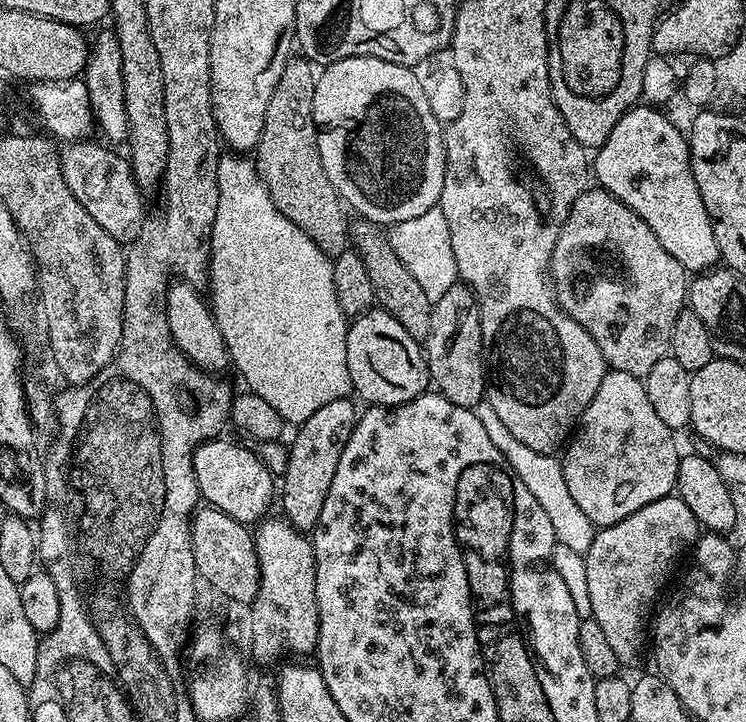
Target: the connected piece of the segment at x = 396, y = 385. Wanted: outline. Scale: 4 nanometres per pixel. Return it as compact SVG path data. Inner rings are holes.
M379 306L360 313L349 323L346 334L346 366L350 370L352 392L360 395L362 399L368 400L364 402L372 406L408 404L414 398L423 396L430 384L428 361L421 341L406 334L402 322L398 322L398 318L394 318Z

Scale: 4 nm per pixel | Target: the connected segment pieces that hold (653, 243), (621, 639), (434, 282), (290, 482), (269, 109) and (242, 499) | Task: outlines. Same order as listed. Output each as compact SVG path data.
M599 186L589 187L579 196L552 251L550 276L560 309L598 342L609 369L645 378L659 359L669 355L670 330L674 330L674 318L686 307L690 276L658 242L654 230L617 196Z
M673 494L650 502L650 506L642 506L642 510L630 514L630 518L622 518L622 522L599 529L594 542L590 542L584 561L592 619L602 626L621 665L636 664L643 652L645 655L650 617L654 612L652 603L671 578L684 551L687 548L689 551L701 535L700 523L690 506L682 502L680 495Z
M440 207L418 214L406 222L398 222L387 229L386 235L394 254L398 254L402 266L410 270L410 275L422 286L426 298L435 301L458 283L458 266L454 258L454 246L450 246L450 226L446 226L446 214Z
M351 399L335 400L326 402L306 422L295 429L296 437L290 441L288 449L289 464L282 475L282 496L284 492L284 512L283 519L289 520L291 524L300 532L311 533L316 527L318 518L322 514L322 505L326 503L326 494L330 494L330 482L334 482L334 472L338 470L338 458L342 458L342 450L350 438L358 419L358 408L351 404Z
M288 59L286 70L282 70L282 78L278 78L278 86L274 86L274 94L270 94L270 106L266 106L266 122L262 122L260 141L254 149L254 163L256 173L260 175L274 206L278 206L278 210L282 210L282 214L290 218L294 226L301 228L326 255L335 258L349 251L350 220L344 217L345 205L334 190L330 178L326 178L326 170L318 154L318 138L314 126L314 86L317 73L307 59L296 59Z
M217 438L201 444L192 455L198 490L201 497L211 507L222 510L222 514L230 514L230 518L249 526L259 525L269 515L272 495L278 492L277 481L251 447L243 448L224 439Z

